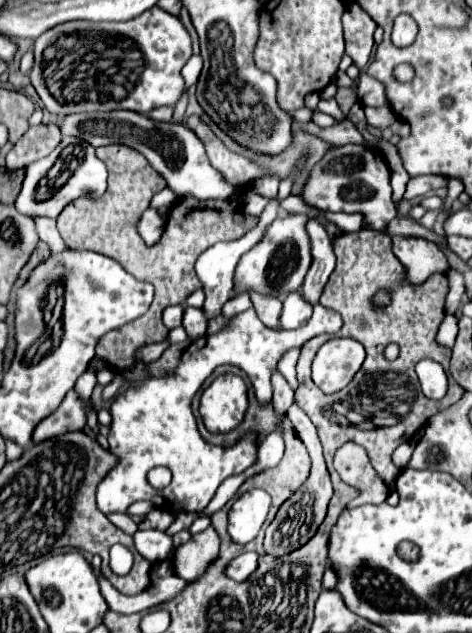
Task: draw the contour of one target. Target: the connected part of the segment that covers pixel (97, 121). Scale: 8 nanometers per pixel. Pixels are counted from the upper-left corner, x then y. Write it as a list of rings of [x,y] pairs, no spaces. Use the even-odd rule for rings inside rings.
[[[116,110],[116,112],[68,114],[62,118],[60,130],[62,136],[76,136],[94,148],[104,144],[124,144],[136,148],[146,156],[146,160],[154,166],[154,170],[164,176],[168,188],[178,198],[194,196],[198,200],[214,200],[214,198],[224,200],[233,192],[233,187],[224,180],[224,176],[210,164],[204,144],[184,124],[150,122],[150,118],[144,114],[130,110]]]

